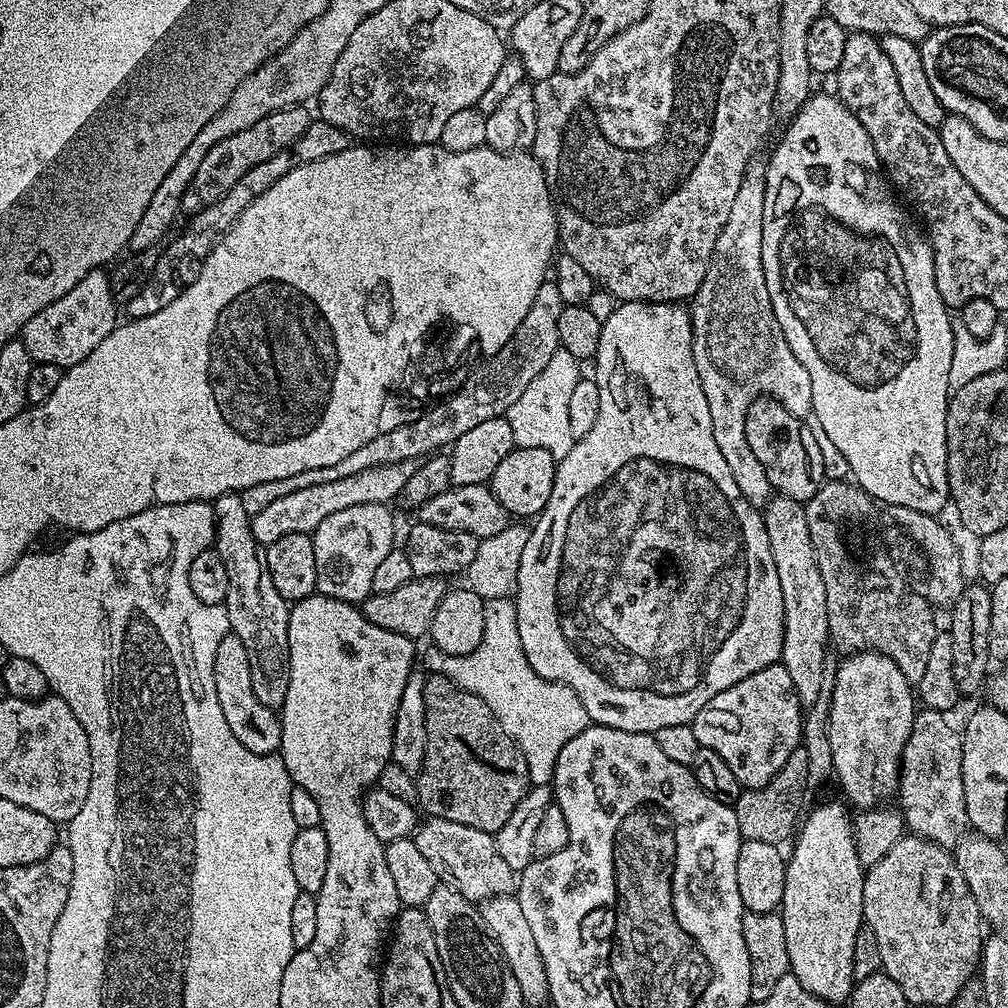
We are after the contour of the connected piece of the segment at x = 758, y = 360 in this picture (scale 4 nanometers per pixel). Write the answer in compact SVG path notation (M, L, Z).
M763 159L749 162L742 186L738 186L738 198L734 198L730 216L718 234L704 285L690 304L694 366L698 366L706 406L710 406L714 442L718 442L718 450L722 450L722 458L726 458L726 466L730 466L730 474L734 474L746 502L759 509L772 499L774 489L766 478L766 470L762 470L762 462L754 458L754 450L750 450L750 442L744 437L748 408L753 400L765 395L779 400L792 416L804 418L812 411L810 374L794 358L794 350L790 350L790 342L786 342L786 334L778 326L762 270L767 173L768 165Z

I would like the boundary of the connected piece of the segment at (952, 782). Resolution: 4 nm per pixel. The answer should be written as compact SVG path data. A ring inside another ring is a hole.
M917 711L900 766L898 804L904 813L905 825L915 835L925 836L952 850L964 839L970 825L966 814L966 790L962 790L964 741L947 718L943 711Z

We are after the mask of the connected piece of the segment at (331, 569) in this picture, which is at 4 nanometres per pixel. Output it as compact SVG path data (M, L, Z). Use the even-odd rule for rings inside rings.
M355 504L318 522L311 537L314 542L314 566L318 566L316 590L319 595L355 605L372 595L377 567L397 543L392 510L386 504Z

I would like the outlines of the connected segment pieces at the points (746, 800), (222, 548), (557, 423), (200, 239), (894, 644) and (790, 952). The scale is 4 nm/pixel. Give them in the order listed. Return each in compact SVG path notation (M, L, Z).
M803 746L794 750L790 758L786 758L786 766L766 782L761 788L750 788L741 791L735 802L736 817L738 818L738 830L744 840L754 842L770 842L777 846L783 845L783 840L788 835L791 837L797 831L797 821L792 821L796 811L800 808L800 799L804 796L804 788L809 787L808 771L810 770L810 758Z
M227 492L214 502L216 509L216 538L214 547L226 562L228 593L224 608L230 618L231 635L237 636L246 646L250 657L250 678L254 682L254 694L267 708L277 710L286 702L286 690L290 686L290 642L288 641L289 601L274 590L270 570L266 566L265 545L254 538L252 517L246 514L238 492Z
M557 354L546 362L542 374L526 386L518 402L510 406L506 419L510 422L510 431L514 434L514 442L517 448L541 448L550 450L550 454L556 461L566 458L573 446L573 438L570 434L570 397L574 386L582 379L581 361L575 360L567 354Z
M316 118L309 123L308 129L292 143L287 152L274 154L270 158L266 158L266 162L258 162L258 166L246 170L246 174L242 174L242 178L238 178L235 186L226 194L222 194L222 198L218 198L218 202L212 202L210 206L206 206L200 212L191 213L189 220L192 221L189 222L188 229L181 236L173 235L163 245L156 263L156 271L145 279L144 285L126 302L127 319L150 318L150 314L158 314L158 310L170 306L170 302L174 302L174 298L178 298L178 294L182 294L182 290L195 280L202 261L208 257L210 250L221 236L230 230L230 226L234 226L234 222L240 217L242 210L246 210L246 206L250 206L250 202L254 198L258 198L266 190L270 190L270 186L274 186L274 182L278 182L278 178L282 178L282 174L290 174L290 170L297 164L314 162L318 158L338 154L348 147L350 147L348 133L338 130L338 126L330 126L330 122Z
M828 480L821 483L820 489L814 494L814 498L810 498L805 504L806 522L810 525L810 538L814 542L814 552L818 558L818 570L822 570L822 583L826 586L826 618L828 619L828 638L833 649L836 648L840 654L851 654L853 652L881 652L883 656L888 656L898 666L898 670L902 670L902 674L907 678L909 684L919 685L920 679L926 671L926 666L929 665L929 657L932 643L934 642L938 626L936 626L936 612L933 607L925 607L929 597L924 594L918 594L910 585L904 581L904 576L900 573L898 565L892 561L892 556L863 528L864 511L870 505L870 497L867 492L860 489L859 484L849 482L848 480Z
M832 800L829 804L820 804L808 817L805 818L804 824L799 825L798 835L795 837L796 845L792 848L792 856L787 857L786 863L786 890L782 894L782 902L778 909L782 918L782 926L786 926L786 954L788 955L788 966L791 975L798 978L798 982L802 982L802 986L806 986L806 990L810 990L810 994L814 994L818 999L823 1000L825 1005L832 1004L843 1005L845 1001L852 995L854 987L854 977L852 975L852 967L854 966L854 938L858 938L858 930L864 924L864 899L862 898L862 890L864 889L864 873L866 871L863 864L858 858L858 850L856 849L856 839L853 836L854 820L850 815L847 803Z

